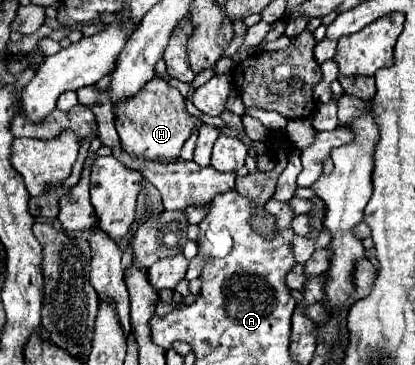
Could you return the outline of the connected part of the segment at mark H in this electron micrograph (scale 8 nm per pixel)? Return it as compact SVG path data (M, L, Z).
M152 78L152 82L132 98L132 102L124 102L124 106L120 106L120 142L124 150L138 160L168 164L178 158L180 148L194 126L196 118L186 110L184 96L162 78Z

